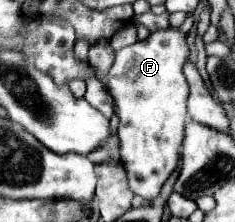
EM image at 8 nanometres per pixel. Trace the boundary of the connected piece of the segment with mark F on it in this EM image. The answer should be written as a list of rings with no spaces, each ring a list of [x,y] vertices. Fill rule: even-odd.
[[[165,28],[151,32],[147,40],[135,42],[127,48],[121,48],[115,52],[115,62],[111,66],[111,72],[107,76],[109,92],[115,98],[119,106],[119,150],[121,150],[121,162],[129,176],[129,188],[145,198],[147,202],[153,200],[153,196],[159,196],[163,182],[169,178],[169,174],[175,170],[179,162],[179,150],[183,142],[183,130],[187,122],[187,96],[189,86],[183,74],[183,66],[189,58],[189,46],[185,40],[185,34],[179,28]]]

